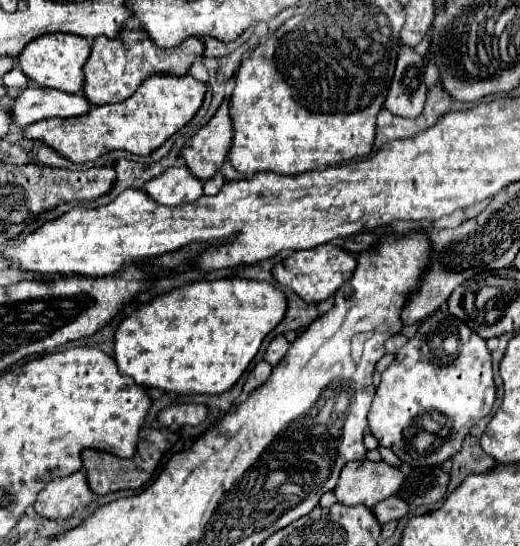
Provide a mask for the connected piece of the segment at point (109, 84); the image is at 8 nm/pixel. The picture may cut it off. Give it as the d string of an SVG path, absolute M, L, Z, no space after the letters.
M125 29L115 39L99 37L93 41L91 55L83 67L85 71L85 97L93 105L105 105L105 103L119 103L127 97L131 97L137 87L159 73L169 75L185 75L193 61L201 57L205 51L205 45L201 39L185 39L179 47L155 47L151 43L149 35L143 29Z

